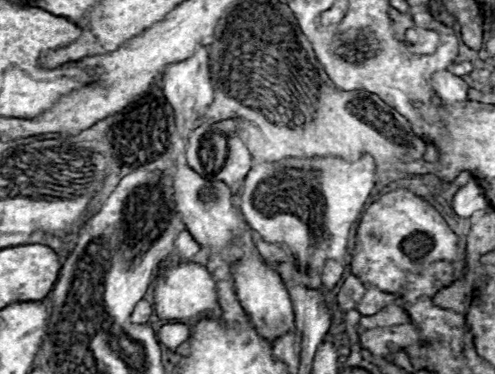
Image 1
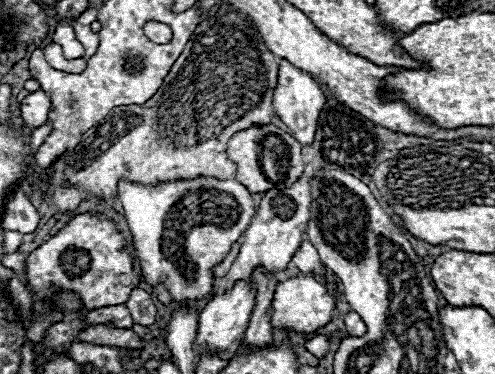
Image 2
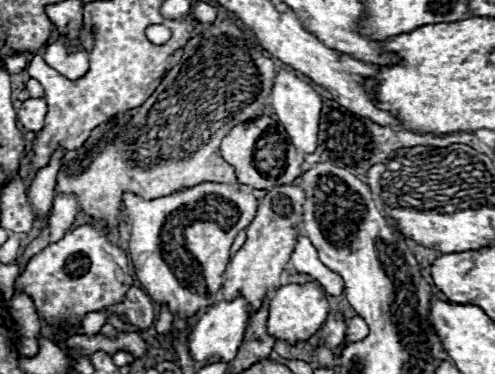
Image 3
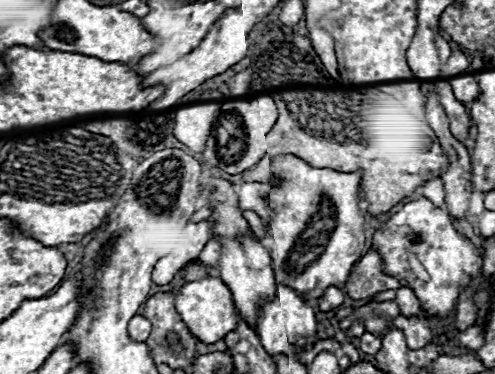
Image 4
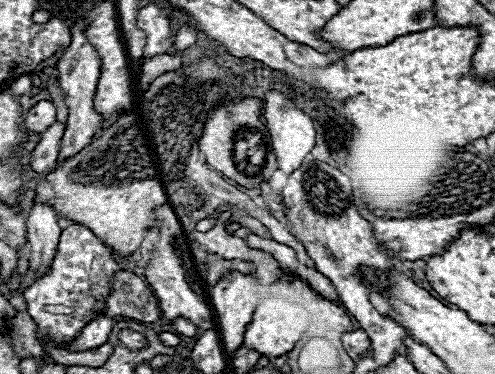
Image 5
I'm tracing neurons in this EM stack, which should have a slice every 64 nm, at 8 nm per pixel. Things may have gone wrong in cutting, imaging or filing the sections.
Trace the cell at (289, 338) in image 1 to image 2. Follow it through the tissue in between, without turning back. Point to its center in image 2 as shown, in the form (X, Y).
(208, 367)

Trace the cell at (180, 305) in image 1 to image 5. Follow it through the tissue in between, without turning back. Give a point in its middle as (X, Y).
(276, 326)

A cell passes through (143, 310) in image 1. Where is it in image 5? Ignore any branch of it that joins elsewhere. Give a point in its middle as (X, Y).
(357, 345)

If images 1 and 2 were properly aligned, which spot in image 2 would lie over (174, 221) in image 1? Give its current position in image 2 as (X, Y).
(317, 230)

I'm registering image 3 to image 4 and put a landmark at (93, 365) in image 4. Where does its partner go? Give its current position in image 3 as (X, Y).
(406, 369)

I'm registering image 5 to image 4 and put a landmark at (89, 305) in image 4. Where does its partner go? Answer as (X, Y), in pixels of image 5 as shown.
(402, 315)

